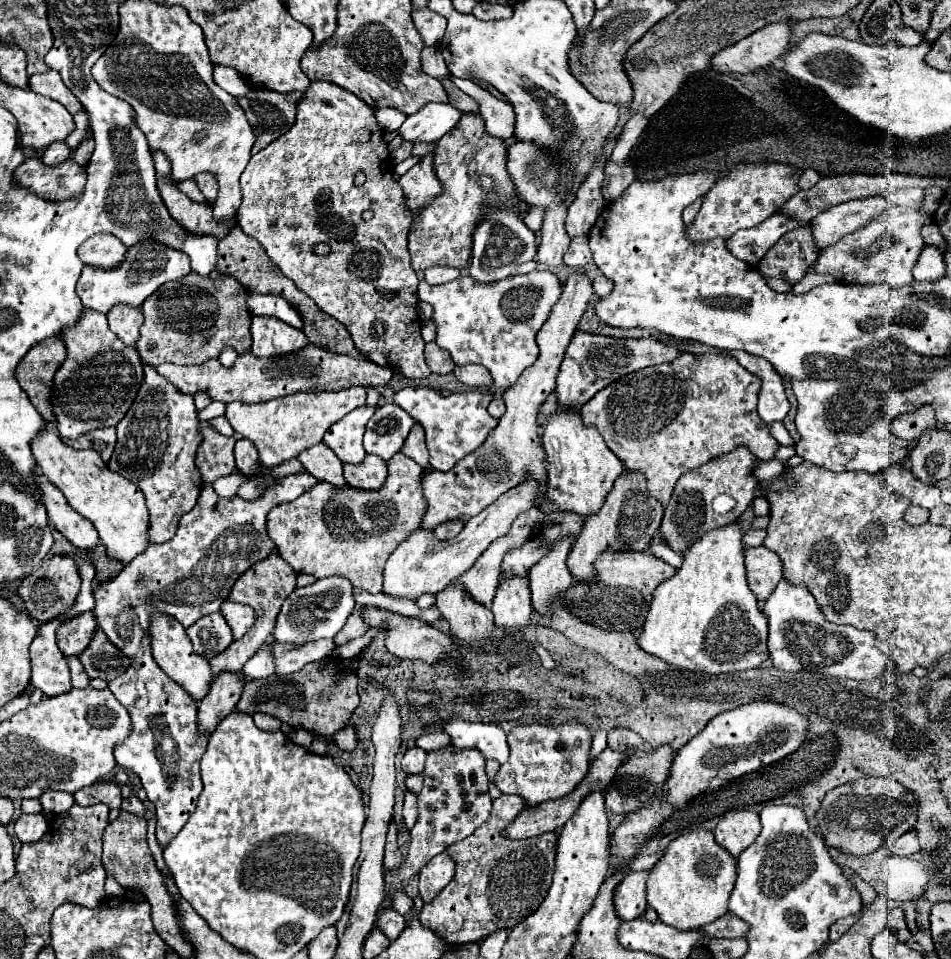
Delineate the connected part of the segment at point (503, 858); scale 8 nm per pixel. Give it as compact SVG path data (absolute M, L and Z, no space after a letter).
M501 795L493 801L489 819L475 829L467 839L447 847L455 861L453 881L435 897L433 903L421 909L421 923L449 943L481 941L495 929L511 929L529 917L545 899L557 849L557 835L543 833L531 839L505 839L503 829L525 809L517 795Z

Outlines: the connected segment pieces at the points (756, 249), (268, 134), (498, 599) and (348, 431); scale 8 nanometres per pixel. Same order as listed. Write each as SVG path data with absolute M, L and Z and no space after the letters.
M777 213L751 229L737 231L725 243L727 243L727 249L737 259L741 259L749 265L757 265L763 259L763 255L777 243L777 239L783 237L785 231L791 231L795 227L799 227L799 223L795 219Z
M251 89L245 97L239 99L241 109L245 111L253 133L257 137L253 153L265 149L271 141L289 131L295 123L297 103L303 99L303 93L275 93L265 89Z
M513 577L503 579L497 587L491 611L495 615L495 625L501 629L523 629L529 625L531 615L531 593L529 579Z
M363 405L351 413L347 413L343 419L339 419L329 431L323 435L323 443L333 449L333 453L341 459L341 463L359 465L363 463L365 449L361 445L361 437L365 431L365 425L369 417L373 415L375 407Z

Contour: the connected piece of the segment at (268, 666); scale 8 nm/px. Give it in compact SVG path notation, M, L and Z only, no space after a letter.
M265 643L255 651L255 655L245 663L243 673L249 677L271 677L275 673L275 657L271 651L271 643Z

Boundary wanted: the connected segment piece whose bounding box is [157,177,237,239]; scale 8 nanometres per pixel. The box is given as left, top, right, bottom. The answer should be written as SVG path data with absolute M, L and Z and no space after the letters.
M159 177L157 179L159 193L163 197L163 203L169 211L169 215L189 233L193 235L213 235L217 239L223 239L229 235L229 231L237 225L235 219L229 219L227 223L213 221L213 211L209 205L199 205L191 199L187 199L183 193L179 193L177 185L171 179Z

